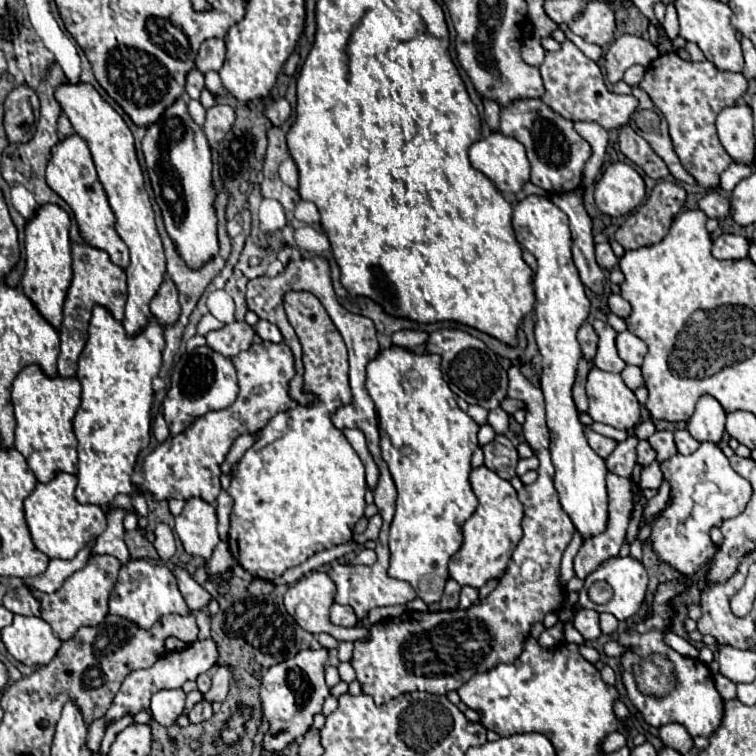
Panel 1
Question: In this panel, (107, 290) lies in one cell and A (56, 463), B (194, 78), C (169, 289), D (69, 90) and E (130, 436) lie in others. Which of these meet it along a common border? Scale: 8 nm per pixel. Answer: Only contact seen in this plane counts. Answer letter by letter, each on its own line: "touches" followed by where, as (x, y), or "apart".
A: touches (65, 377)
B: apart
C: apart
D: touches (126, 293)
E: touches (87, 329)

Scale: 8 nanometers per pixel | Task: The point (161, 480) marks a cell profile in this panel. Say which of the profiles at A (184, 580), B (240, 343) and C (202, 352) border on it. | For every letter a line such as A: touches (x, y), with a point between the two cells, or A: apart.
A: apart
B: touches (241, 351)
C: touches (215, 409)

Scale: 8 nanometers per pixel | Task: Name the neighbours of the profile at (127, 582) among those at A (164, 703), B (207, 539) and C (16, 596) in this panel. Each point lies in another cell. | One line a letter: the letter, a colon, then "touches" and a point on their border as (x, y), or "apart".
A: apart
B: apart
C: touches (113, 587)

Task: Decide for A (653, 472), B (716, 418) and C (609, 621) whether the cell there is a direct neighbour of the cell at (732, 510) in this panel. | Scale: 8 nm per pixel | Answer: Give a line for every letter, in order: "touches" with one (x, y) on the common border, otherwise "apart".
A: touches (661, 471)
B: touches (710, 441)
C: apart

